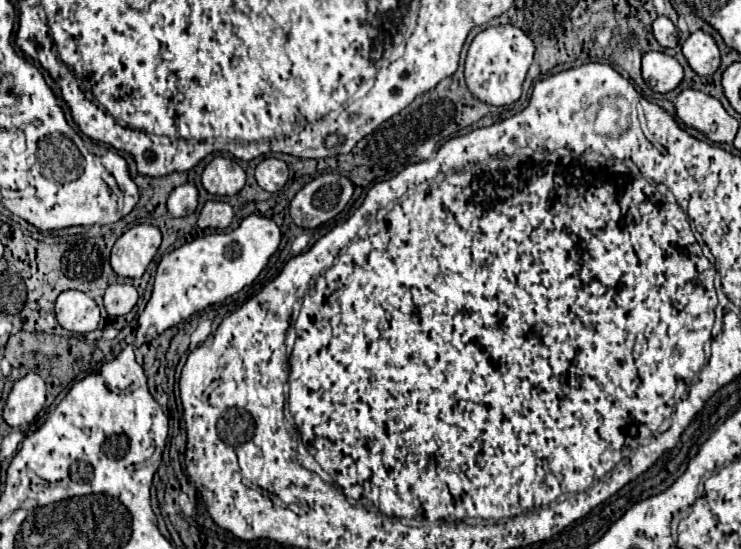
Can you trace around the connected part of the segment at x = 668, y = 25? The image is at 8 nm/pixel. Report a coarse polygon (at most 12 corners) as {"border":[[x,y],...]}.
{"border":[[670,18],[654,20],[656,40],[664,48],[678,46],[678,30]]}

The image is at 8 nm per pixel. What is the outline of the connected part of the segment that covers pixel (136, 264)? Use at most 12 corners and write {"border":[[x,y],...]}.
{"border":[[138,224],[114,244],[118,276],[142,278],[162,242],[156,226]]}

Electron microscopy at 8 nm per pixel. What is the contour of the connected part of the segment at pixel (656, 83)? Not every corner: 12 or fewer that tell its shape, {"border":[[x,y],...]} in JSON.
{"border":[[666,52],[642,58],[642,78],[666,94],[682,82],[684,68]]}

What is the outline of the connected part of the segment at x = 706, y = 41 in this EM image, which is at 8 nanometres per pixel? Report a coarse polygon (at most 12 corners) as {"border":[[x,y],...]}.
{"border":[[704,30],[690,34],[682,52],[700,76],[720,68],[718,44]]}

